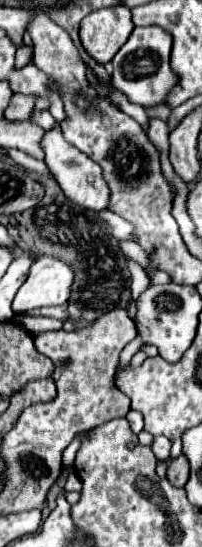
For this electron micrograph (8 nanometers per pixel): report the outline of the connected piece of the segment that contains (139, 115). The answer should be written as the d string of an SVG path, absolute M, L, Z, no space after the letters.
M104 80L104 84L108 86L108 90L110 90L110 98L114 100L114 102L118 102L120 104L120 110L122 112L126 112L130 118L134 118L140 126L142 126L142 130L144 132L148 132L148 122L150 122L150 118L148 118L148 114L140 108L140 106L136 106L136 104L130 104L130 102L126 102L124 100L124 96L120 96L120 94L116 94L112 88L110 88L110 84L108 84L108 80Z

